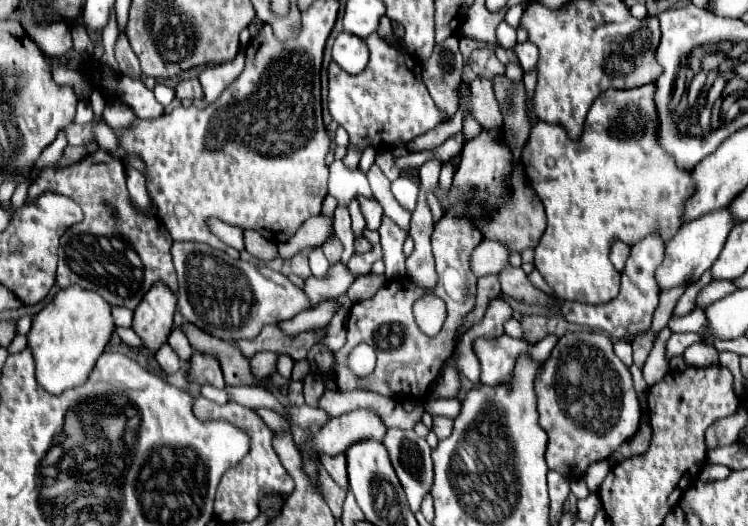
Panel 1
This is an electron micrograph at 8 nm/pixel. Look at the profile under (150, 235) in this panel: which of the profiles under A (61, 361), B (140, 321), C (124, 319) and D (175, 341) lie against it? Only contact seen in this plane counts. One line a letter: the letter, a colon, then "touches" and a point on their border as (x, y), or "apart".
A: touches (90, 291)
B: touches (151, 287)
C: touches (124, 307)
D: apart

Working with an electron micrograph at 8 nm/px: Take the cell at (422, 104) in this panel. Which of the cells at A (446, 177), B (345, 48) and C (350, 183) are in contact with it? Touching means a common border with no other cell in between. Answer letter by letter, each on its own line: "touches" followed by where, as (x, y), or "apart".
A: apart
B: touches (359, 71)
C: touches (347, 167)

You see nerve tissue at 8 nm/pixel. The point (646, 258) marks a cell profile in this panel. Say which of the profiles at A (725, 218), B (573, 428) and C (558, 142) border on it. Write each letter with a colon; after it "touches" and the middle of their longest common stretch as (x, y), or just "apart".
A: touches (656, 266)
B: touches (597, 330)
C: touches (599, 303)

